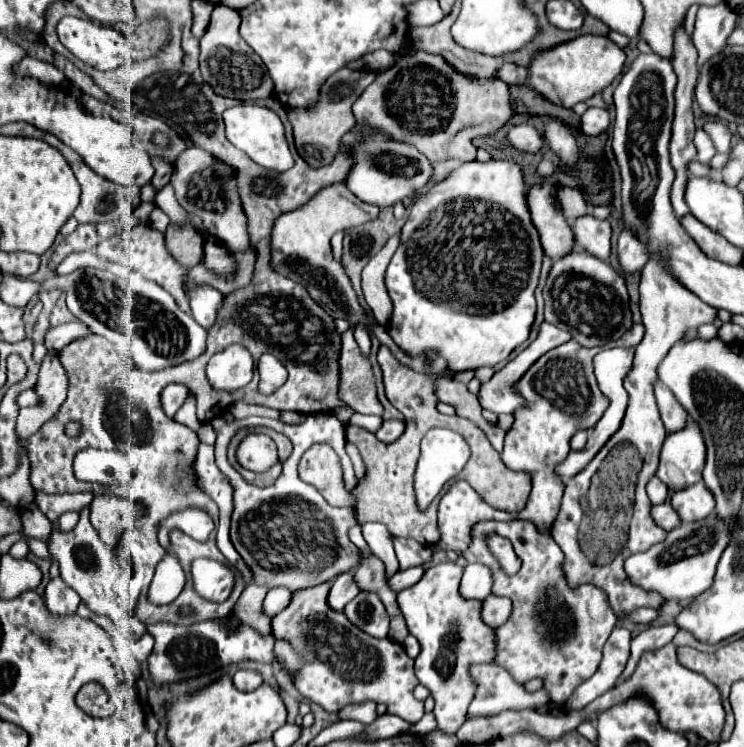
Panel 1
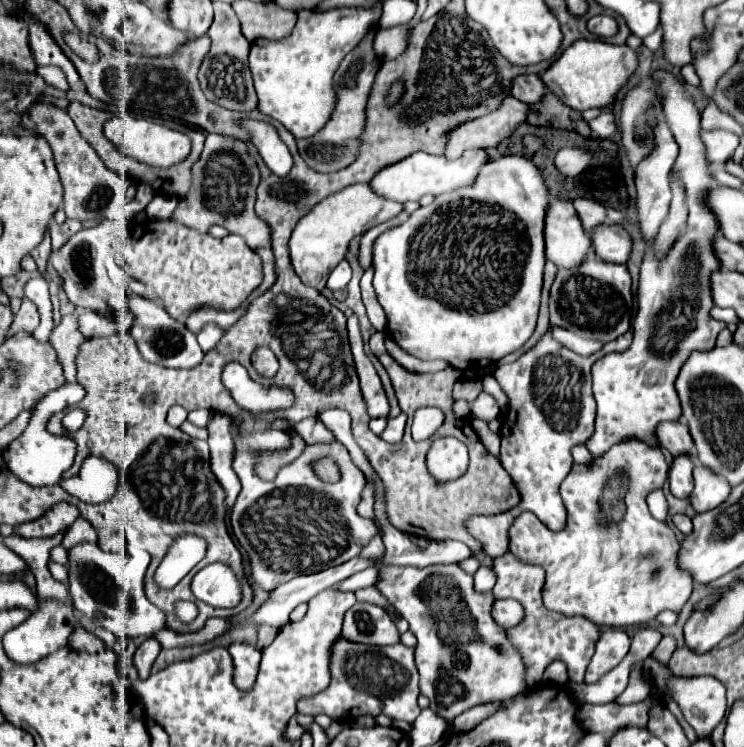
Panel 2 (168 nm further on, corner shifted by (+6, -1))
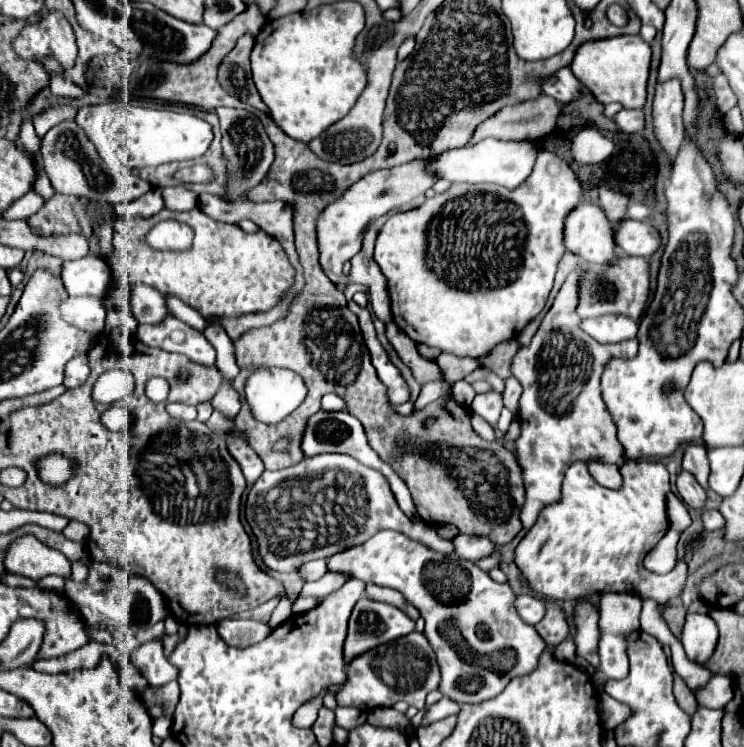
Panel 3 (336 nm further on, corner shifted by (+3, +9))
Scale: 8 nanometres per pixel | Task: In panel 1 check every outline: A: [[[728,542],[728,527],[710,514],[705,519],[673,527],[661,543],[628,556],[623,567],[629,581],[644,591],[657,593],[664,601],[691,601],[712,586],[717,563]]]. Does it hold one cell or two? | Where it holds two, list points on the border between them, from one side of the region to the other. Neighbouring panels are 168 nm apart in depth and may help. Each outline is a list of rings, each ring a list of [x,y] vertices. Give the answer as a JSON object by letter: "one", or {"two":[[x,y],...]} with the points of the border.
{"A":"one"}

